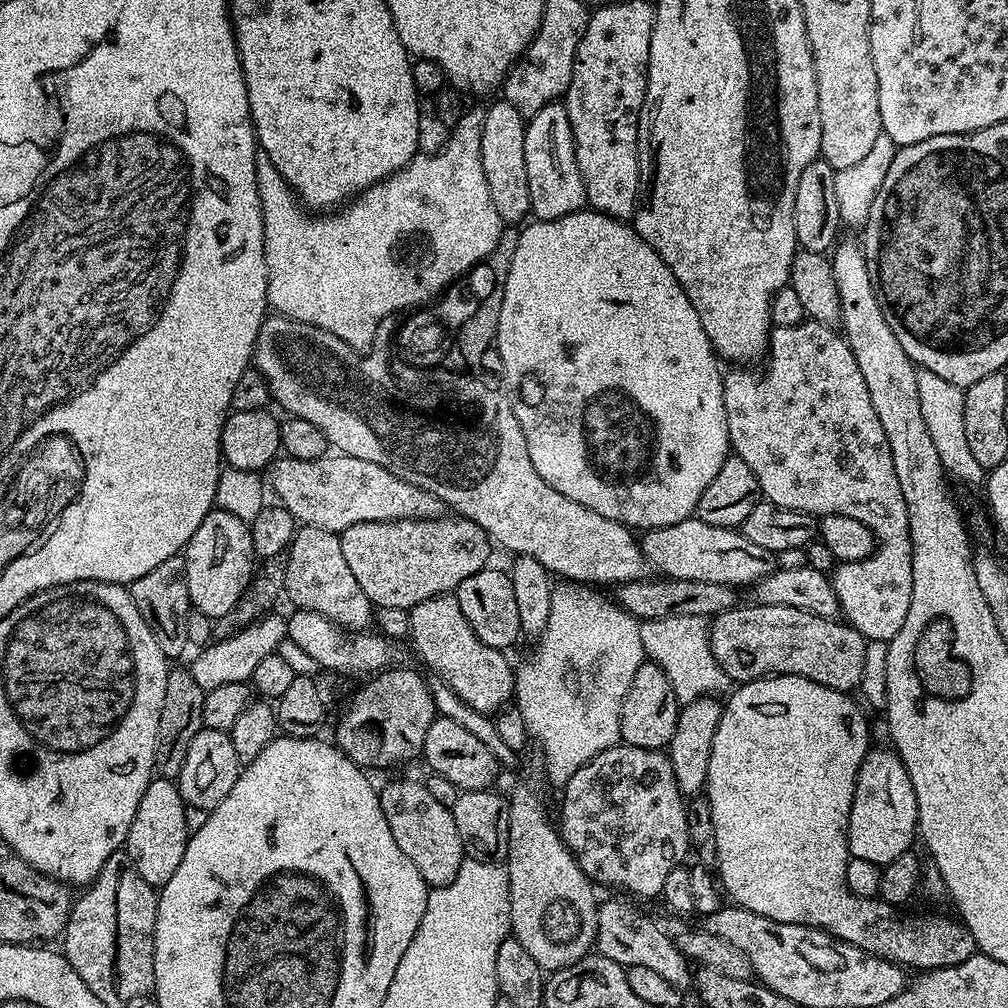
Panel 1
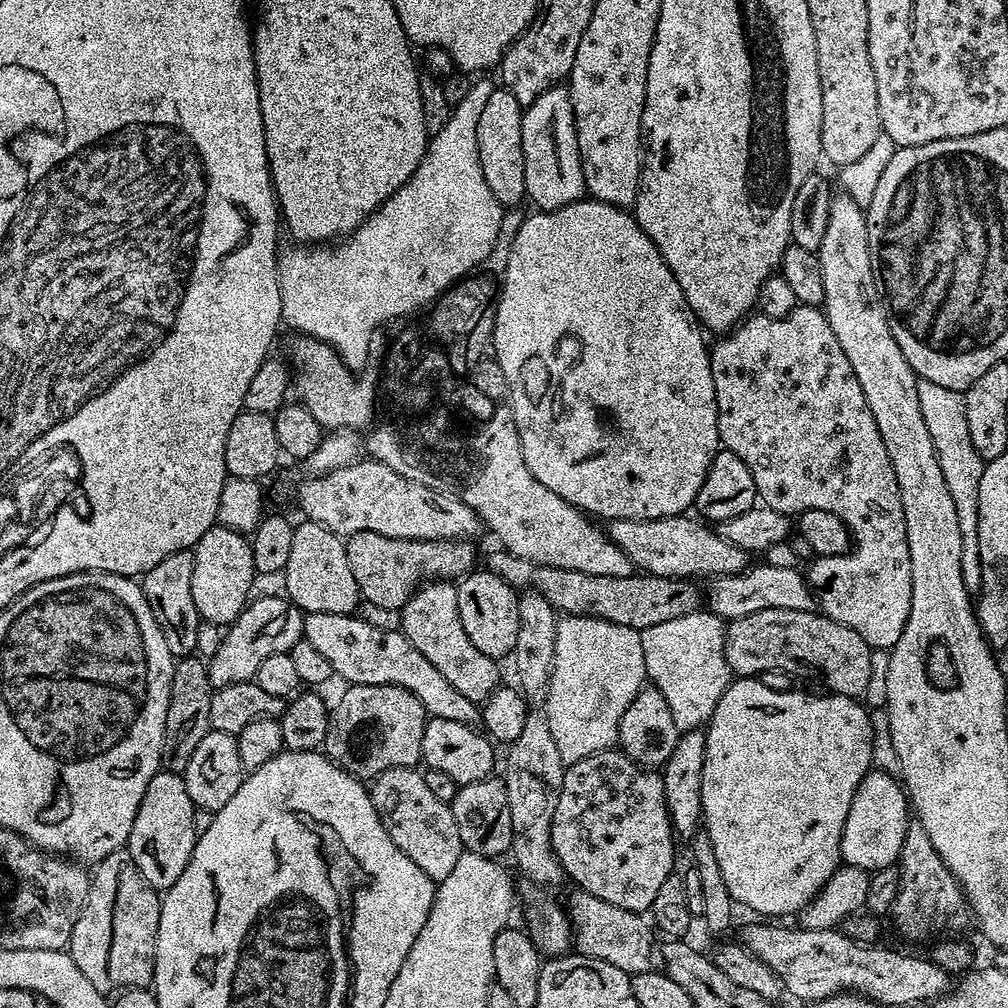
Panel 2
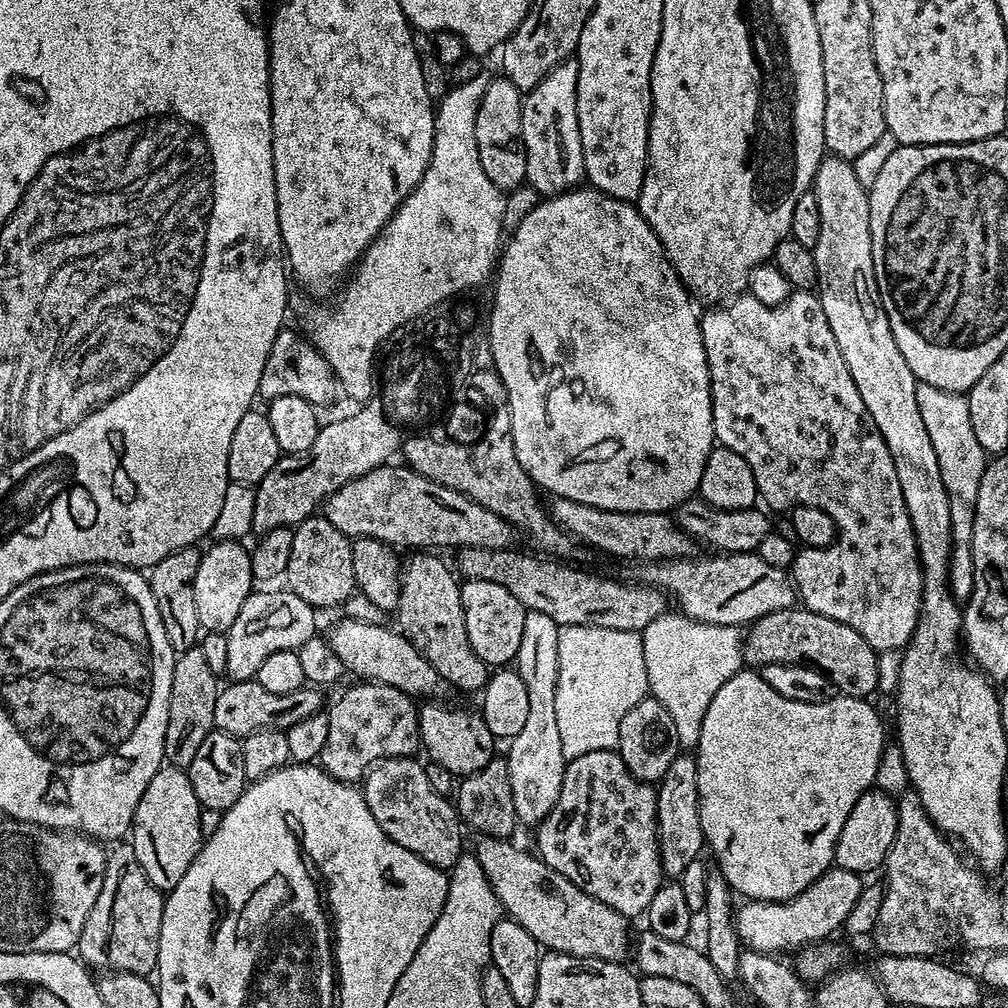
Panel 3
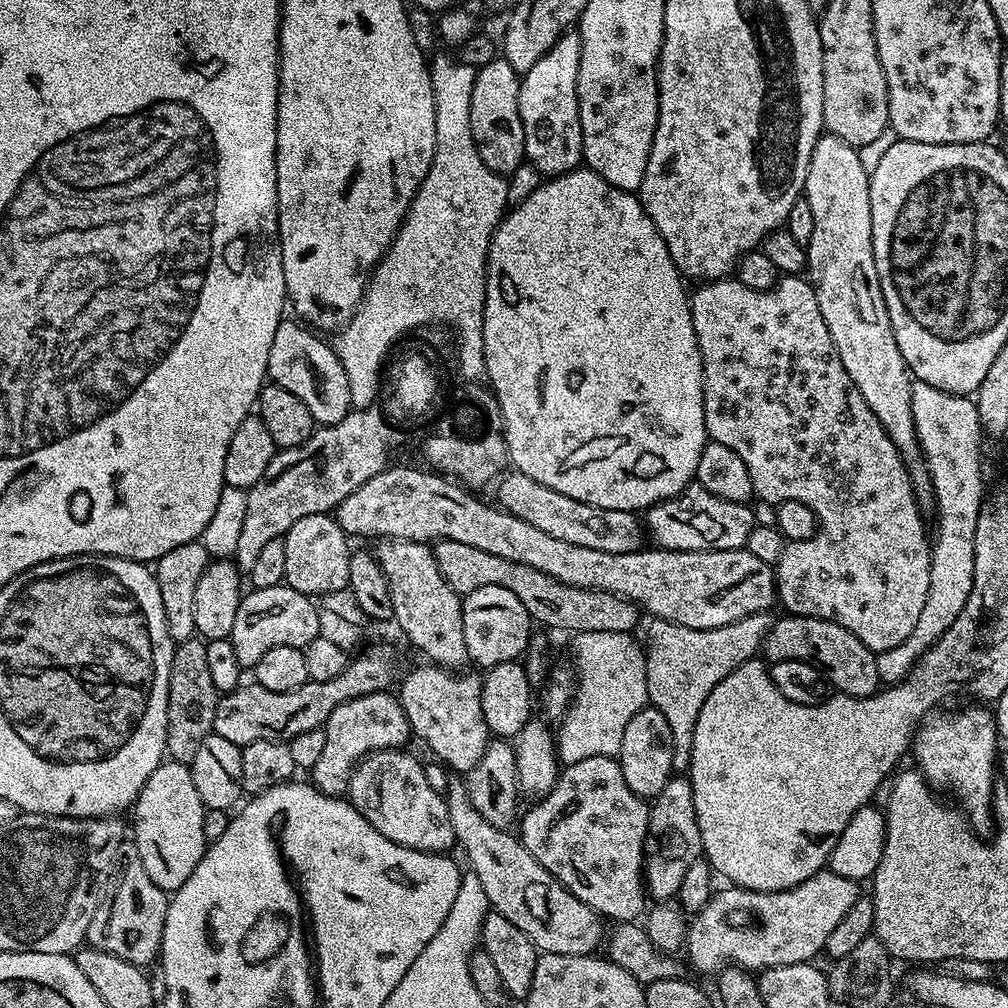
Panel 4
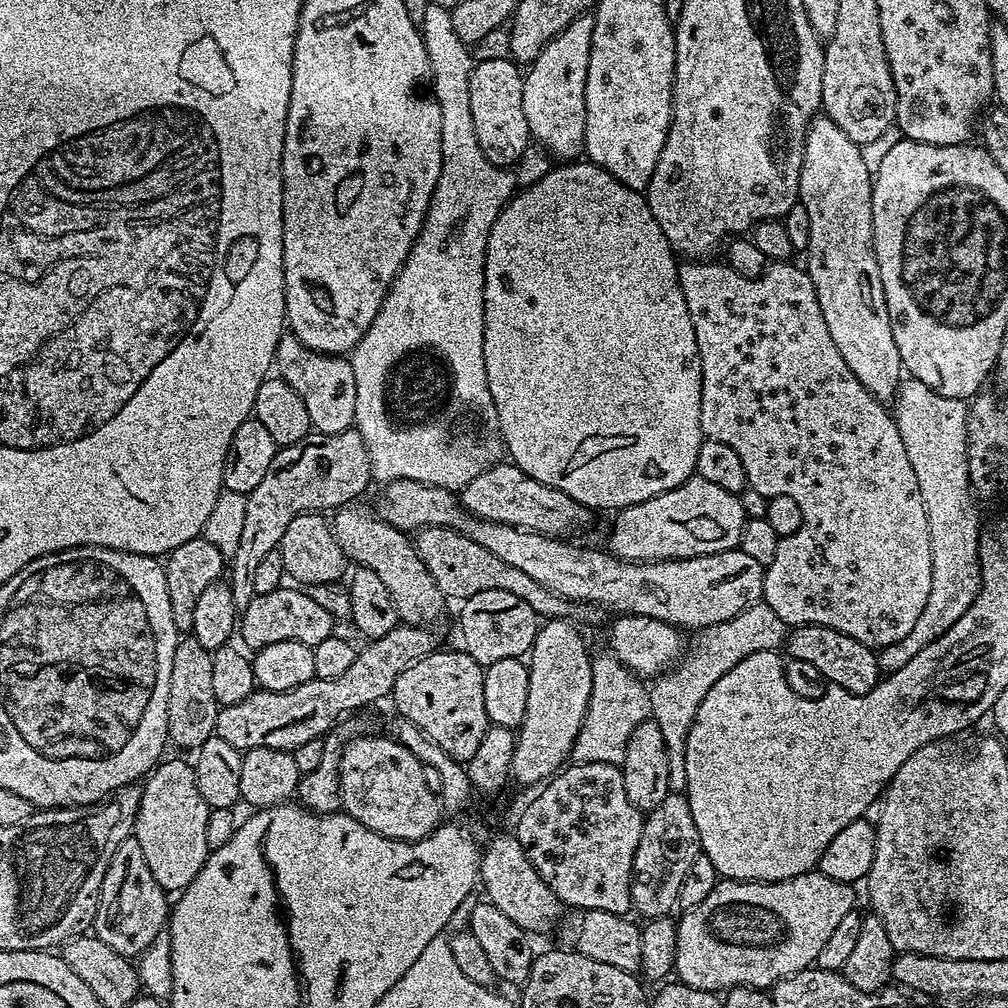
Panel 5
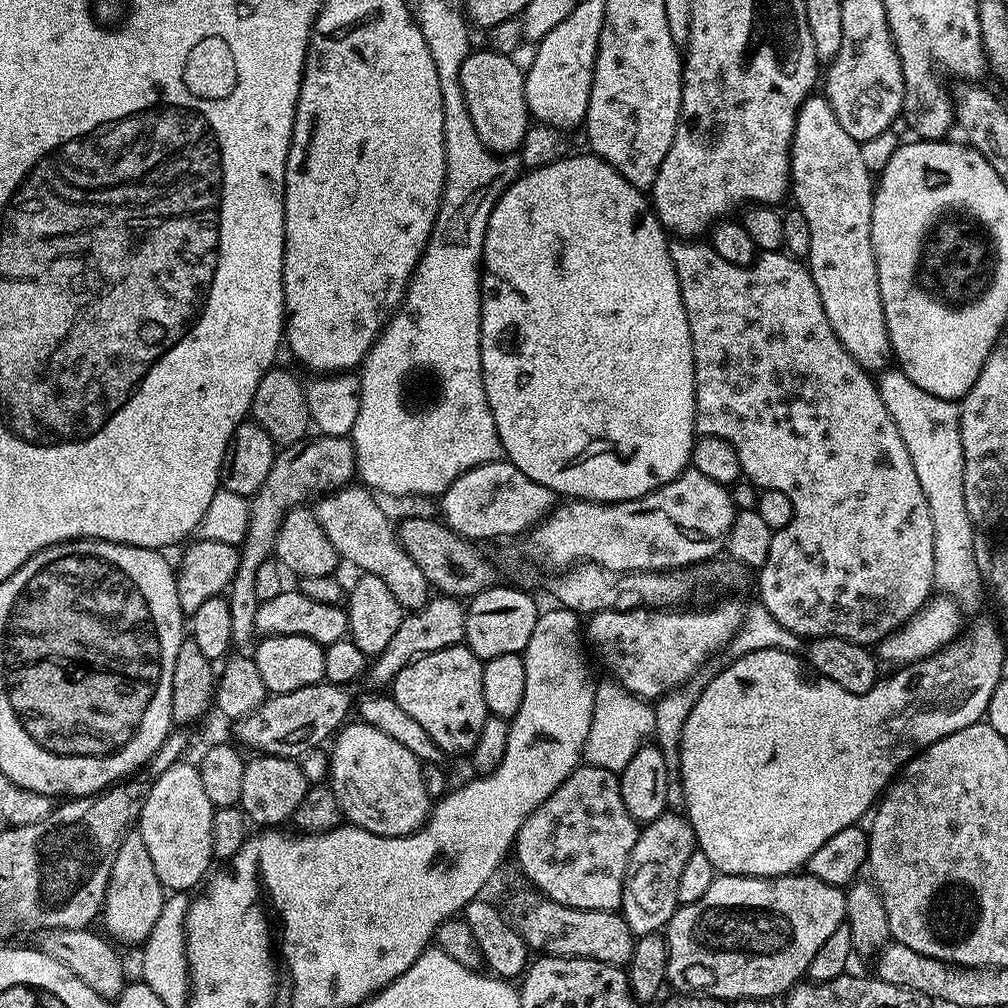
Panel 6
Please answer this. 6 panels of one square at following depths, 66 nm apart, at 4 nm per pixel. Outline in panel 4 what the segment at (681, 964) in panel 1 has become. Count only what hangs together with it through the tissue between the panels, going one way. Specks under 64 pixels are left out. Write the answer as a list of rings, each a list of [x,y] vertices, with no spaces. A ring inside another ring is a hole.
[[[449,775],[446,799],[456,844],[468,851],[467,867],[482,881],[488,903],[495,912],[514,922],[514,926],[518,926],[541,953],[590,956],[597,951],[599,944],[601,947],[605,943],[606,927],[600,913],[562,886],[562,882],[558,882],[558,878],[554,878],[554,874],[550,874],[550,870],[526,850],[519,835],[506,828],[490,826],[490,822],[474,810],[459,775]]]

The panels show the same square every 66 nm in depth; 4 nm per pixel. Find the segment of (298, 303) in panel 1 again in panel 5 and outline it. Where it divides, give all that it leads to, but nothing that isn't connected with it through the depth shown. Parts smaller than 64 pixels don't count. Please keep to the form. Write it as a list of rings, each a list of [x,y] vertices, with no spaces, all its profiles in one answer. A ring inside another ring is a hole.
[[[429,2],[419,29],[432,67],[432,95],[436,97],[442,110],[442,174],[438,178],[438,186],[432,195],[422,230],[406,262],[400,267],[400,272],[386,294],[374,322],[368,327],[366,334],[362,334],[362,338],[350,353],[357,387],[354,428],[365,440],[373,481],[413,480],[459,493],[480,473],[481,465],[467,460],[468,452],[460,445],[463,443],[459,439],[449,438],[441,428],[429,428],[426,425],[414,428],[412,432],[400,432],[389,427],[383,410],[388,376],[404,357],[437,349],[443,353],[441,359],[451,361],[455,366],[456,393],[459,393],[459,398],[476,401],[481,396],[484,385],[484,370],[480,367],[480,359],[484,356],[486,246],[498,214],[512,199],[518,185],[515,171],[494,166],[494,162],[490,162],[490,158],[482,154],[482,146],[478,146],[478,138],[474,134],[474,117],[470,114],[470,74],[474,61],[469,45],[464,44],[458,34],[454,34],[454,22],[450,22],[449,9]]]

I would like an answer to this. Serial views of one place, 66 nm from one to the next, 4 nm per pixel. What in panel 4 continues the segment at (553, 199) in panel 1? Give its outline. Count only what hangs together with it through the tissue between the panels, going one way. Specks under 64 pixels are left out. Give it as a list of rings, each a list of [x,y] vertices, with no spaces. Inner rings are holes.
[[[568,31],[545,56],[523,75],[518,94],[518,114],[522,114],[524,127],[524,154],[527,163],[533,164],[541,177],[553,178],[581,167],[584,159],[582,150],[582,126],[578,114],[578,66],[582,62],[580,38],[575,31]]]

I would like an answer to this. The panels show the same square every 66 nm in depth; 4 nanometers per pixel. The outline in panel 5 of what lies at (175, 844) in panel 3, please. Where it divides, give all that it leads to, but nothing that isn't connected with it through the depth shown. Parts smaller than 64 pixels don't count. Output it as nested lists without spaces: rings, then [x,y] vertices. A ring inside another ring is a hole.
[[[165,759],[163,762],[157,763],[147,779],[143,781],[144,793],[140,799],[140,809],[138,810],[134,835],[138,838],[138,846],[142,846],[142,855],[146,858],[146,866],[150,866],[150,874],[154,874],[154,882],[158,882],[158,886],[162,886],[164,891],[169,894],[179,894],[183,892],[185,888],[190,886],[190,882],[194,882],[194,878],[202,870],[202,866],[208,857],[210,849],[206,842],[206,818],[208,817],[210,809],[208,803],[202,798],[202,794],[198,794],[198,782],[196,781],[195,767],[193,767],[189,761],[187,764],[184,760],[167,760],[168,759]]]

